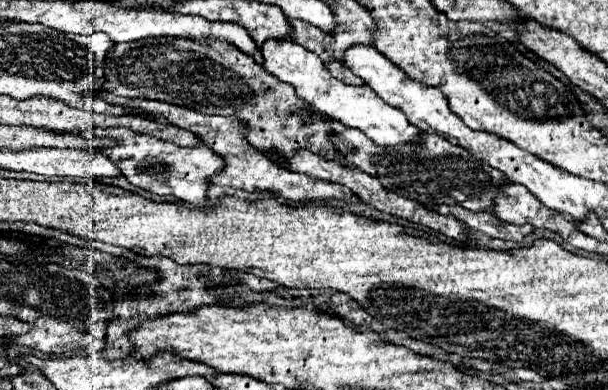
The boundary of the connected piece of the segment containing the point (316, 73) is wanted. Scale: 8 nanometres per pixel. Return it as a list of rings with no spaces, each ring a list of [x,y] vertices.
[[[269,39],[261,45],[261,53],[265,59],[263,67],[271,75],[275,75],[279,81],[293,85],[297,95],[301,99],[305,99],[313,109],[321,111],[323,115],[327,115],[335,121],[341,121],[347,127],[355,127],[355,129],[363,131],[369,139],[373,139],[373,143],[377,143],[381,147],[397,147],[397,145],[405,145],[405,143],[417,143],[417,139],[421,139],[423,133],[405,119],[405,113],[401,109],[389,107],[367,85],[353,87],[353,85],[341,83],[339,79],[335,79],[329,73],[329,69],[317,57],[317,53],[301,47],[299,43],[293,43],[287,39],[283,39],[283,41]]]

